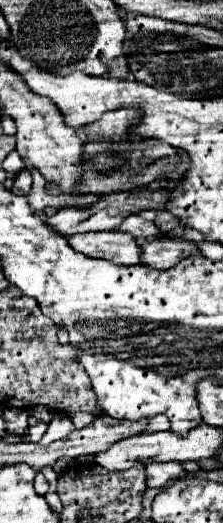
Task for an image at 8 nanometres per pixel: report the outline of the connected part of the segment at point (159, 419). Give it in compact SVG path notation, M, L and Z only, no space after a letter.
M158 414L148 422L146 432L158 432L158 430L170 430L170 422L168 422L168 418L164 414Z

